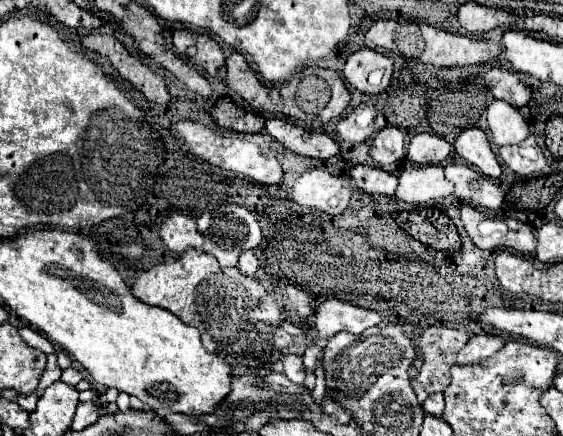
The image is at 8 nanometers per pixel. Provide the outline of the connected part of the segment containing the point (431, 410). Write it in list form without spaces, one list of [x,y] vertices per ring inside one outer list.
[[[431,393],[431,395],[425,399],[423,409],[425,409],[425,413],[429,413],[429,415],[441,417],[441,413],[443,413],[443,393]]]

